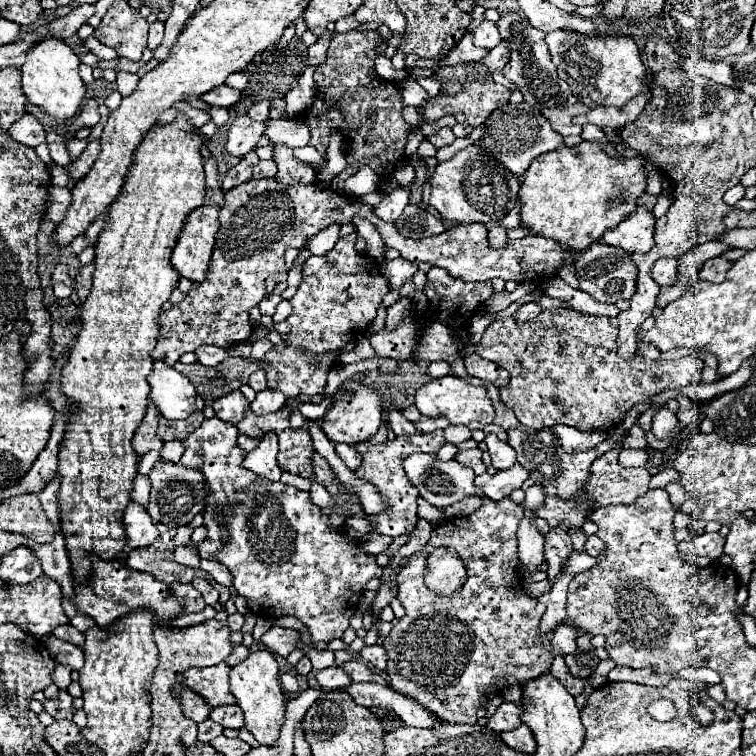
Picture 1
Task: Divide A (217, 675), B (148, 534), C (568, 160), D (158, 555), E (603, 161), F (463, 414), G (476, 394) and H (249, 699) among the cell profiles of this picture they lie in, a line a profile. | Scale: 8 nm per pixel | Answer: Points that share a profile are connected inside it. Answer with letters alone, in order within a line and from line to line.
A
B
C E
D
F G
H

